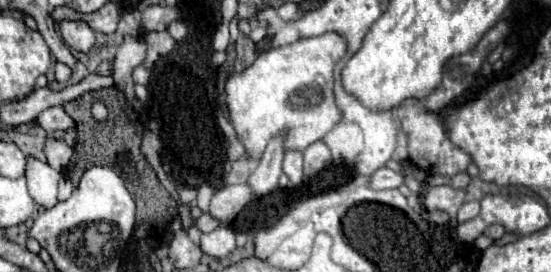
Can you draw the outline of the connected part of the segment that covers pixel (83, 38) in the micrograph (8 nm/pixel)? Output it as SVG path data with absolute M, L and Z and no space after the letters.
M60 21L60 35L76 51L90 51L94 45L94 31L84 21Z

